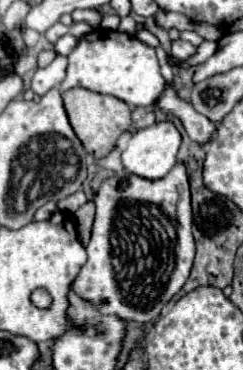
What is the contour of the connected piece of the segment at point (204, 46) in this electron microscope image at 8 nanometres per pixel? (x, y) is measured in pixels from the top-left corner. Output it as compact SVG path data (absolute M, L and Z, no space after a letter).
M204 40L200 46L198 46L198 52L190 58L190 60L186 60L182 66L192 66L192 64L202 64L202 62L206 62L214 52L218 50L218 40Z

